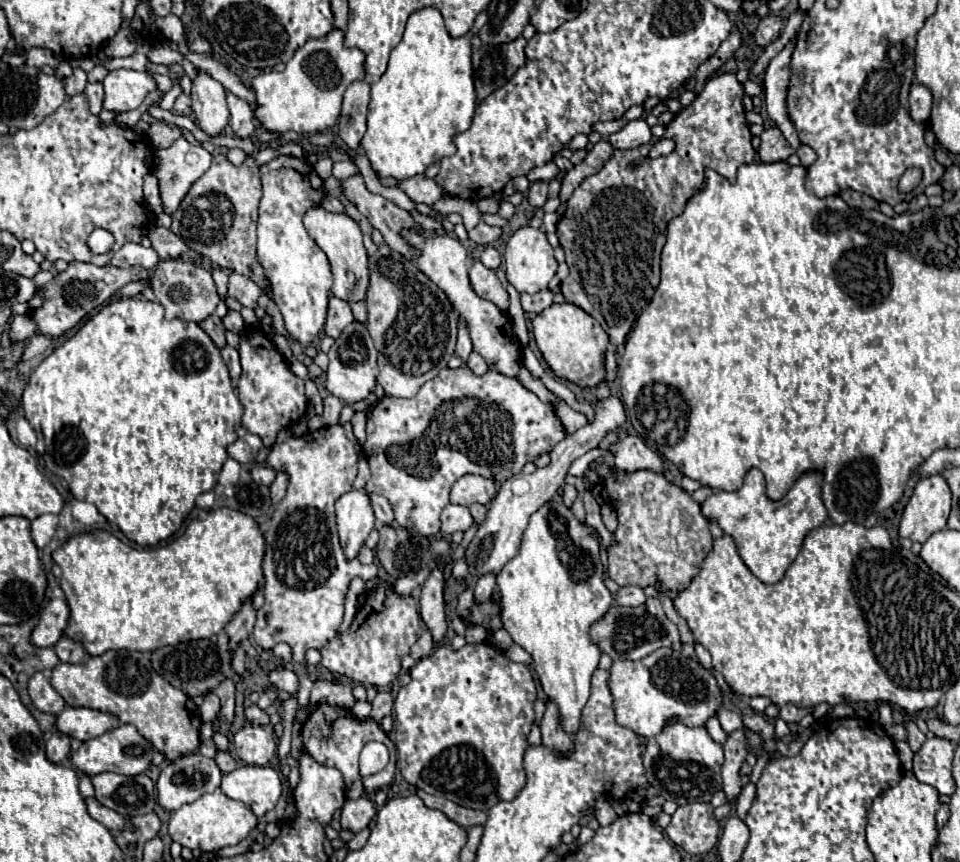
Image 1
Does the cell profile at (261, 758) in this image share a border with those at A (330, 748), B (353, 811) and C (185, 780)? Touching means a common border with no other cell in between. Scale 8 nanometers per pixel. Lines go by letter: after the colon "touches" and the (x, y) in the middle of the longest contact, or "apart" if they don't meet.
A: apart
B: apart
C: apart

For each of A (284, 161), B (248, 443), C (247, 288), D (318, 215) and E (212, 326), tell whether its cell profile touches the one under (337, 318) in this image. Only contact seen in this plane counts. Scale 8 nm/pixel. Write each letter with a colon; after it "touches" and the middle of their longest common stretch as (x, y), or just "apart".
A: touches (326, 312)
B: apart
C: apart
D: touches (340, 298)
E: apart

